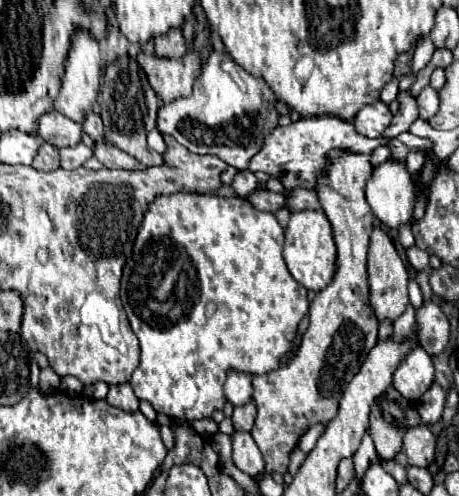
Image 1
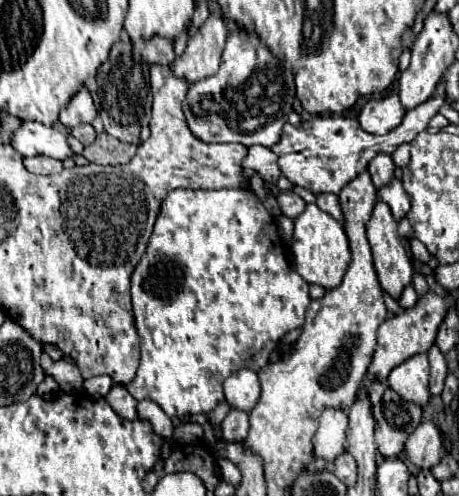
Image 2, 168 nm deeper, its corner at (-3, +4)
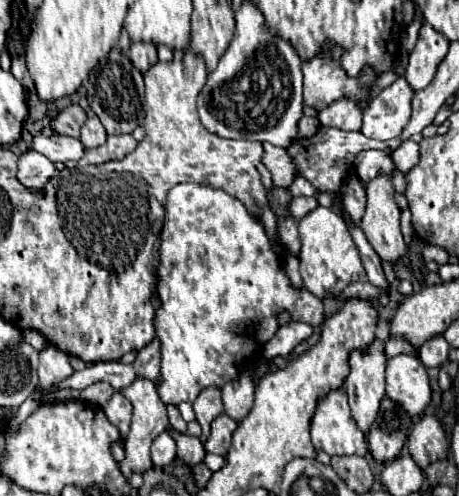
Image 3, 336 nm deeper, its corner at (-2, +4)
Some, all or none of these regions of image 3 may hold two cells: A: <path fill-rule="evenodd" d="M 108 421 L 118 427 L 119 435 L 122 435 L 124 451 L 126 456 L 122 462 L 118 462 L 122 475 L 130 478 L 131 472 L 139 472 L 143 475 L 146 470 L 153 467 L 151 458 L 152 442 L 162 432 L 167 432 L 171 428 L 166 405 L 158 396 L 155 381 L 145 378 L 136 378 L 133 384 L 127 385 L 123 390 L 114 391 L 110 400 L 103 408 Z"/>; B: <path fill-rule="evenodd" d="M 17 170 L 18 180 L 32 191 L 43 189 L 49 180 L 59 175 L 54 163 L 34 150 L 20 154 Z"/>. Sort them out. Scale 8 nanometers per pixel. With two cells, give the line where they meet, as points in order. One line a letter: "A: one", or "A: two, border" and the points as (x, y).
A: two, border (119, 390), (132, 407), (130, 427), (124, 439)
B: one

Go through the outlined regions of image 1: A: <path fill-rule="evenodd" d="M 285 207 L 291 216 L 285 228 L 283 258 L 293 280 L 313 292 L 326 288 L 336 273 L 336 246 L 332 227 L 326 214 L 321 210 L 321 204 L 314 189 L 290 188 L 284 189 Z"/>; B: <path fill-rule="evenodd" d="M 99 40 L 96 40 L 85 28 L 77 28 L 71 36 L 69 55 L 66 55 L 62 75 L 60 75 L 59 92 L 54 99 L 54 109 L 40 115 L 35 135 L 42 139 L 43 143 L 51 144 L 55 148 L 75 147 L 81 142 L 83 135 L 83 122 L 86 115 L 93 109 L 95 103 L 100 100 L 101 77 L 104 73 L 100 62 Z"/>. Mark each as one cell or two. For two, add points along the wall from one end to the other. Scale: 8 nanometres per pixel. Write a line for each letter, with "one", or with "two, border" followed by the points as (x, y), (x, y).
A: two, border (320, 209), (303, 209), (290, 212)
B: two, border (54, 109), (68, 117), (82, 124)

